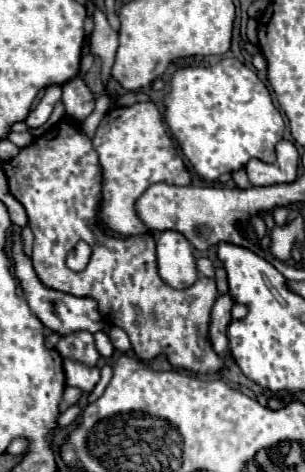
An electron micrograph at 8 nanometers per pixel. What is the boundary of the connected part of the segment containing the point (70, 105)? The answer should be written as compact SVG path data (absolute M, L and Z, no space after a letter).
M81 78L63 84L63 104L71 122L83 122L95 108L95 96Z

